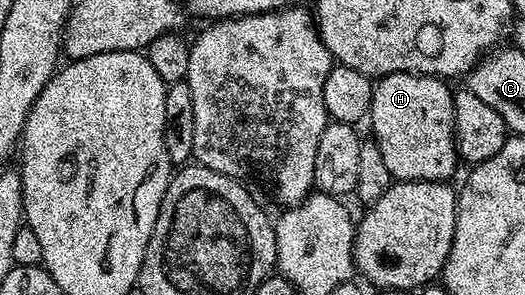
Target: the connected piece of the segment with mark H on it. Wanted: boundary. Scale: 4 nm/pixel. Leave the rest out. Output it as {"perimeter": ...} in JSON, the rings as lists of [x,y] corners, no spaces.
{"perimeter":[[[389,73],[386,77],[380,78],[373,86],[373,102],[367,114],[368,124],[373,124],[372,136],[375,138],[383,155],[383,164],[390,171],[393,179],[399,181],[444,181],[450,180],[449,176],[456,171],[459,166],[459,154],[457,151],[457,137],[453,133],[455,131],[455,107],[453,106],[454,90],[448,89],[446,82],[440,77],[427,77],[419,73]]]}

